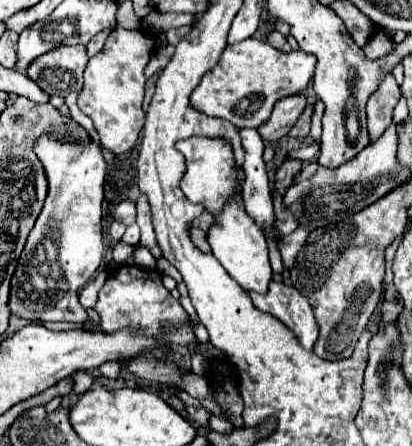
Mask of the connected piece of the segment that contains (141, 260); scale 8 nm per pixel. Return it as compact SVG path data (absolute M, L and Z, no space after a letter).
M136 245L136 249L134 249L134 265L136 267L144 267L144 269L154 269L156 267L156 259L152 257L152 253L146 247Z

